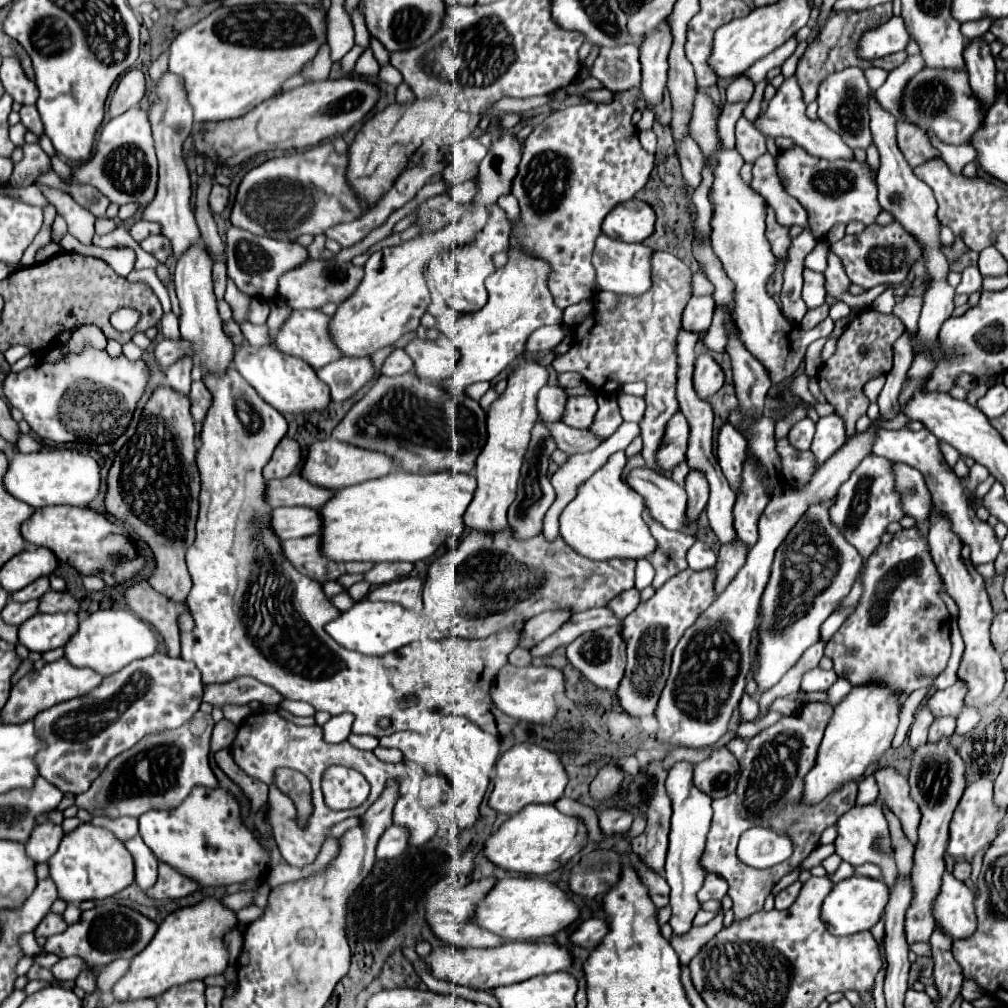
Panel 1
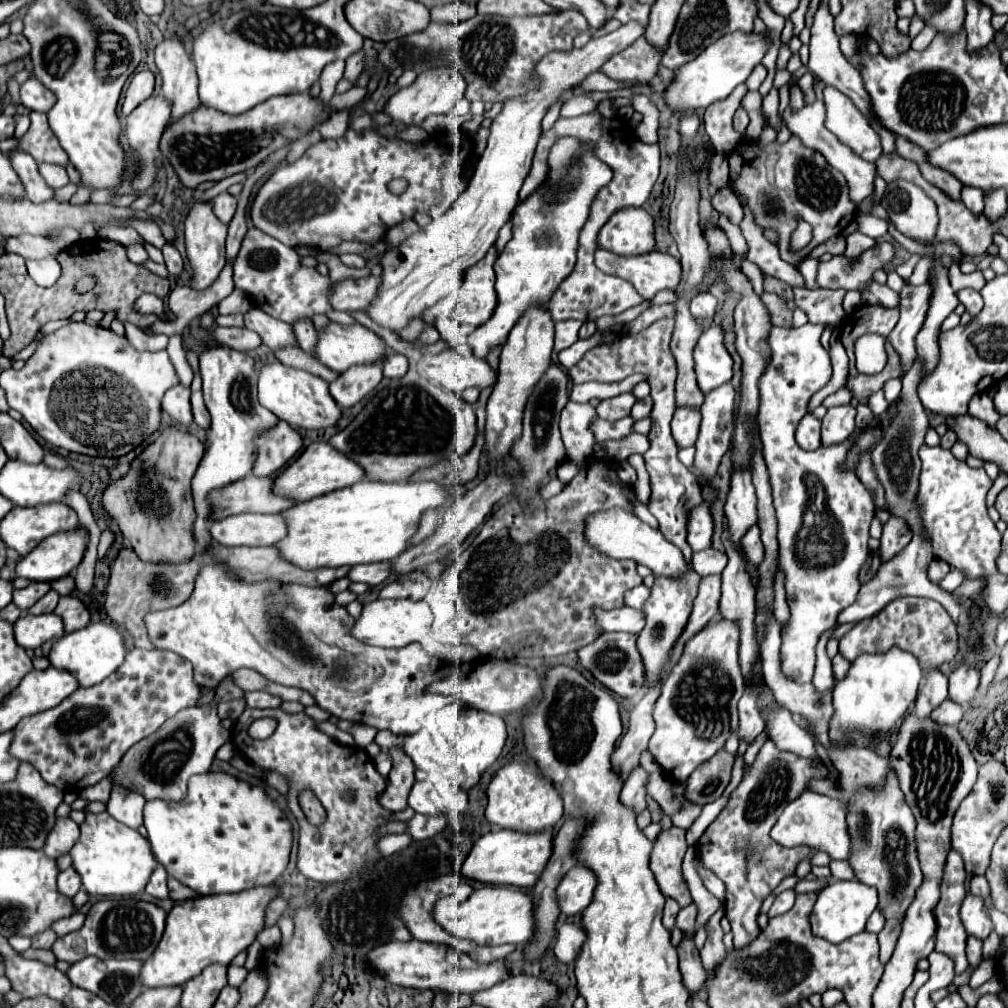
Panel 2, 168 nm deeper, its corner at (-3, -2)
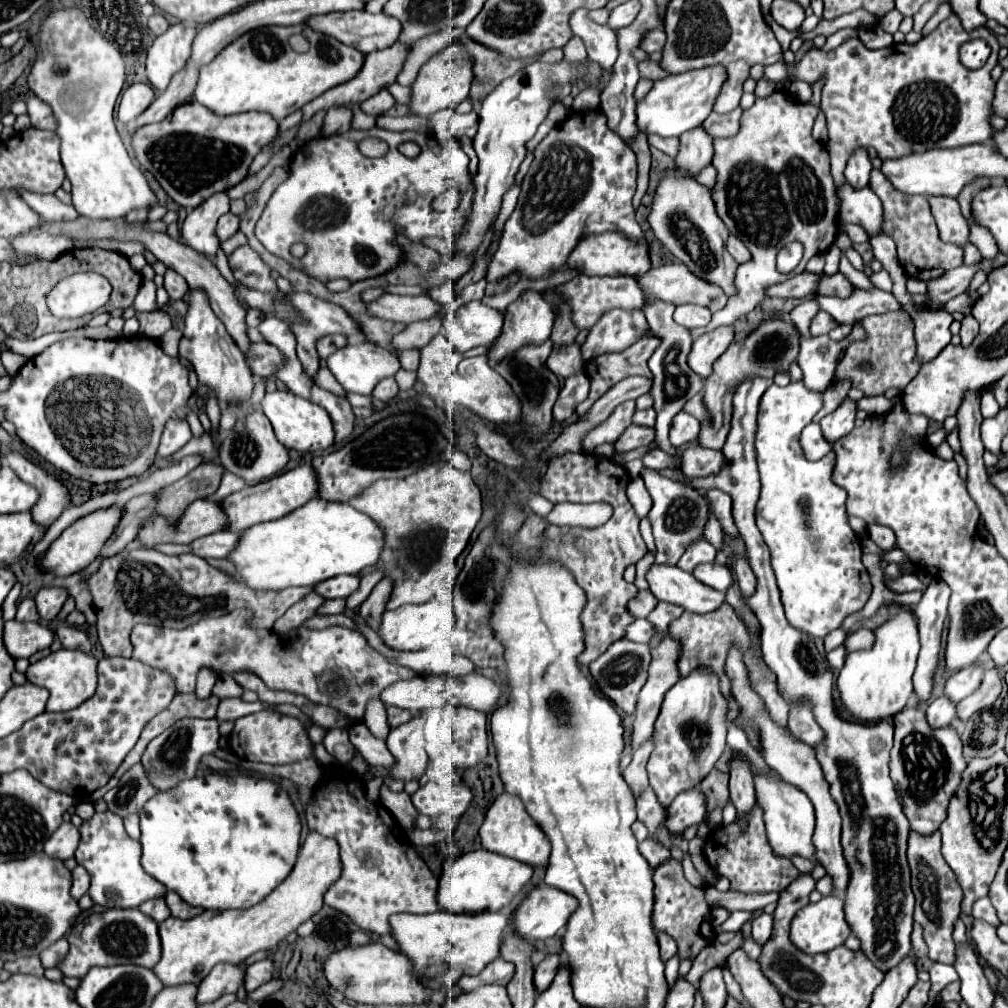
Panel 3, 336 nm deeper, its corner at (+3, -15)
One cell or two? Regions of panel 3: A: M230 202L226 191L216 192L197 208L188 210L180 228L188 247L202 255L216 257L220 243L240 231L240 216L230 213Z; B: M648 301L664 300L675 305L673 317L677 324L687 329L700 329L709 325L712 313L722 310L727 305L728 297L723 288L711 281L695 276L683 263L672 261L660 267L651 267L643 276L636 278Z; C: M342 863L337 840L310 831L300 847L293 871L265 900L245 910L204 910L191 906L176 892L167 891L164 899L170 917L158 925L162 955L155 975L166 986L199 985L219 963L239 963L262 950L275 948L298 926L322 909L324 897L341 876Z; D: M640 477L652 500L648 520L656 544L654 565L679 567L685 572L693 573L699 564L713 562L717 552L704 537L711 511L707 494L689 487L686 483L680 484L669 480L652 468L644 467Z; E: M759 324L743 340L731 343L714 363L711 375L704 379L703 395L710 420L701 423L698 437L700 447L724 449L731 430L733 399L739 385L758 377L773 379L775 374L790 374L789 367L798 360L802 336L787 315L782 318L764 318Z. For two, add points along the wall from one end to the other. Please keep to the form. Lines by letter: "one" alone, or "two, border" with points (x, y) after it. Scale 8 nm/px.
A: two, border (229, 213), (226, 212), (216, 222), (215, 233), (220, 242)
B: two, border (675, 307), (680, 303), (689, 302), (704, 306), (712, 312)
C: two, border (204, 911), (188, 919), (170, 917)
D: two, border (703, 537), (694, 541), (684, 551), (676, 562), (676, 566)
E: one

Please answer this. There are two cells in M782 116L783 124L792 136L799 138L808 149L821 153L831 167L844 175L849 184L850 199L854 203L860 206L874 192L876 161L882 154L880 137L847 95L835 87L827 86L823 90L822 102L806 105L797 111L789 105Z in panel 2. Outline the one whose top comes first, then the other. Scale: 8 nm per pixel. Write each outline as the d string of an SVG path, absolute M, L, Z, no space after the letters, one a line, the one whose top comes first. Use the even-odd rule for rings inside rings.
M831 86L823 90L822 103L826 107L826 129L863 160L876 163L882 154L880 137L855 103Z
M822 102L806 105L801 109L793 109L791 105L783 111L783 124L786 125L788 132L792 133L801 140L801 144L808 149L818 151L823 155L824 159L839 172L844 175L845 180L849 184L850 199L858 206L866 199L872 192L874 192L874 177L876 175L876 163L863 160L853 149L849 148L844 143L841 143L836 135L826 129L824 125L826 117L826 107Z

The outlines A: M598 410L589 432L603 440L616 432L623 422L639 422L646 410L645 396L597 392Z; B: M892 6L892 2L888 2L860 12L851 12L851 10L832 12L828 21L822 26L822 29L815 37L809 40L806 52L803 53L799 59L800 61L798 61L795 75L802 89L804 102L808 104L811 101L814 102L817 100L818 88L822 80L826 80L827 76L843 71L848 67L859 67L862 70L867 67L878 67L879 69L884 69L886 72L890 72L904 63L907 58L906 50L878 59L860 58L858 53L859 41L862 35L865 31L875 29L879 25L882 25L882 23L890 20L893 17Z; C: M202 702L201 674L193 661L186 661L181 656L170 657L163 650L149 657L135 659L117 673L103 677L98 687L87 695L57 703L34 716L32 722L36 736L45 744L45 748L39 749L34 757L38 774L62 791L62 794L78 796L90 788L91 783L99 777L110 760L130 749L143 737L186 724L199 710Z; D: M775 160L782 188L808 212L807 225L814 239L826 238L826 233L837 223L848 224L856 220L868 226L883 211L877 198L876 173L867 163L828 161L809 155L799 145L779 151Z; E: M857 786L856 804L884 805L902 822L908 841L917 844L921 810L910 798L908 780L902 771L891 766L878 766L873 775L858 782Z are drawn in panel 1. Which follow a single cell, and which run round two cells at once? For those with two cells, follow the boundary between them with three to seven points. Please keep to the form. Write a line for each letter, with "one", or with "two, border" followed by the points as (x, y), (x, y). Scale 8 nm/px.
A: two, border (620, 393), (617, 396), (617, 404), (623, 421)
B: one
C: one
D: one
E: two, border (873, 775), (877, 792), (875, 802)

